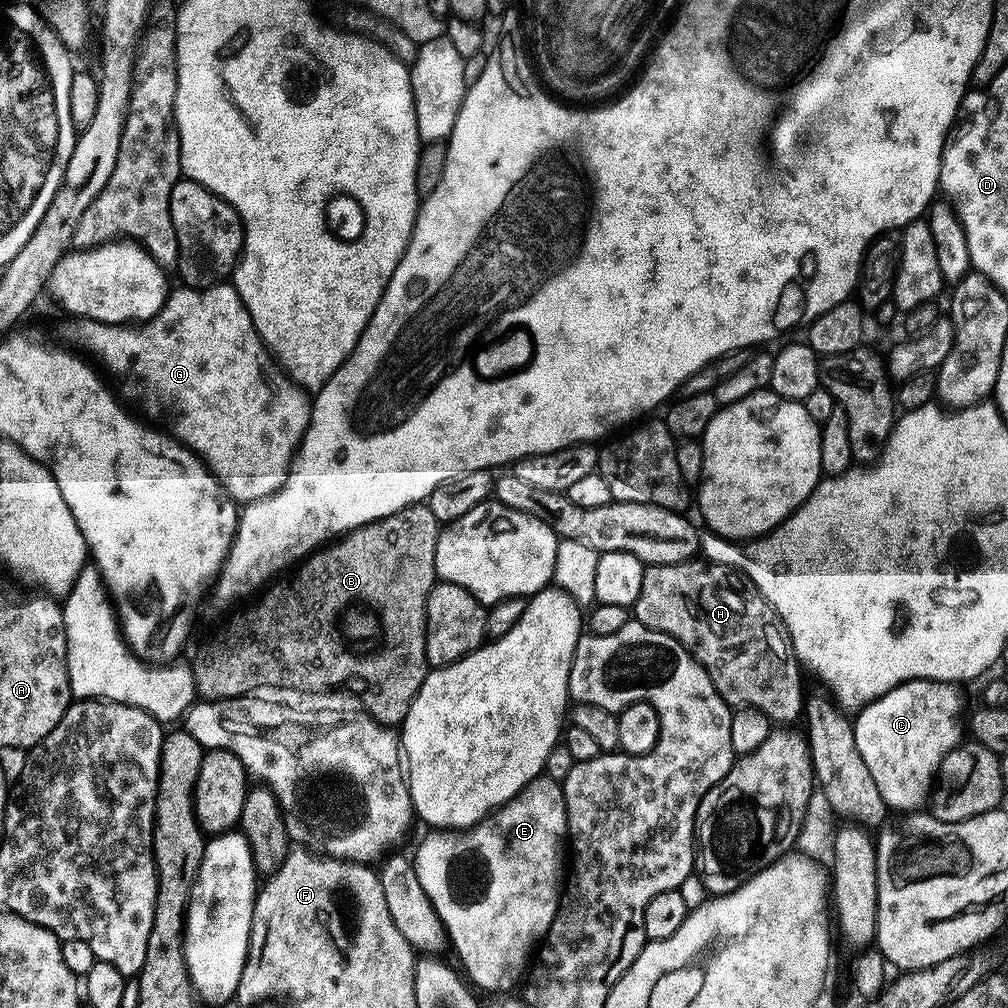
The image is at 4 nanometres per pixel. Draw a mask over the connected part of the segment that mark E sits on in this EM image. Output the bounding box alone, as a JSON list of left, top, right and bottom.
[414,774,568,992]

